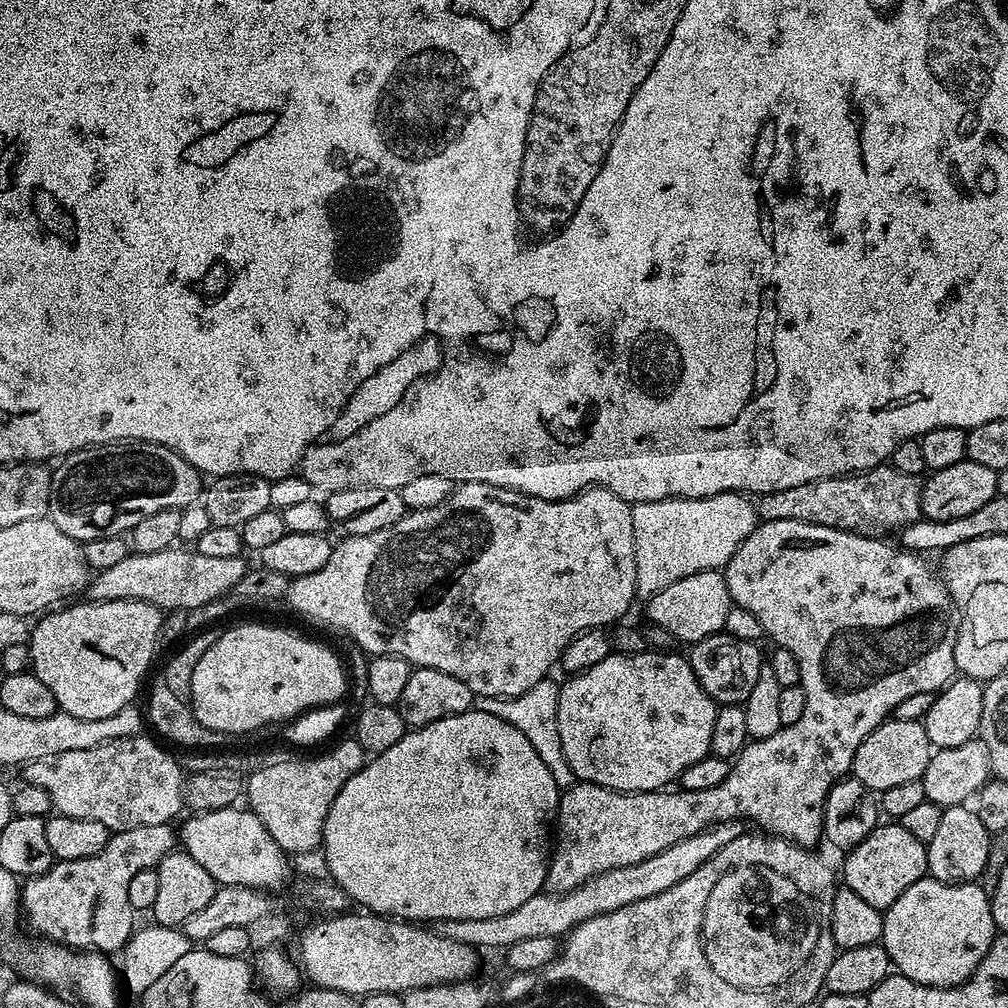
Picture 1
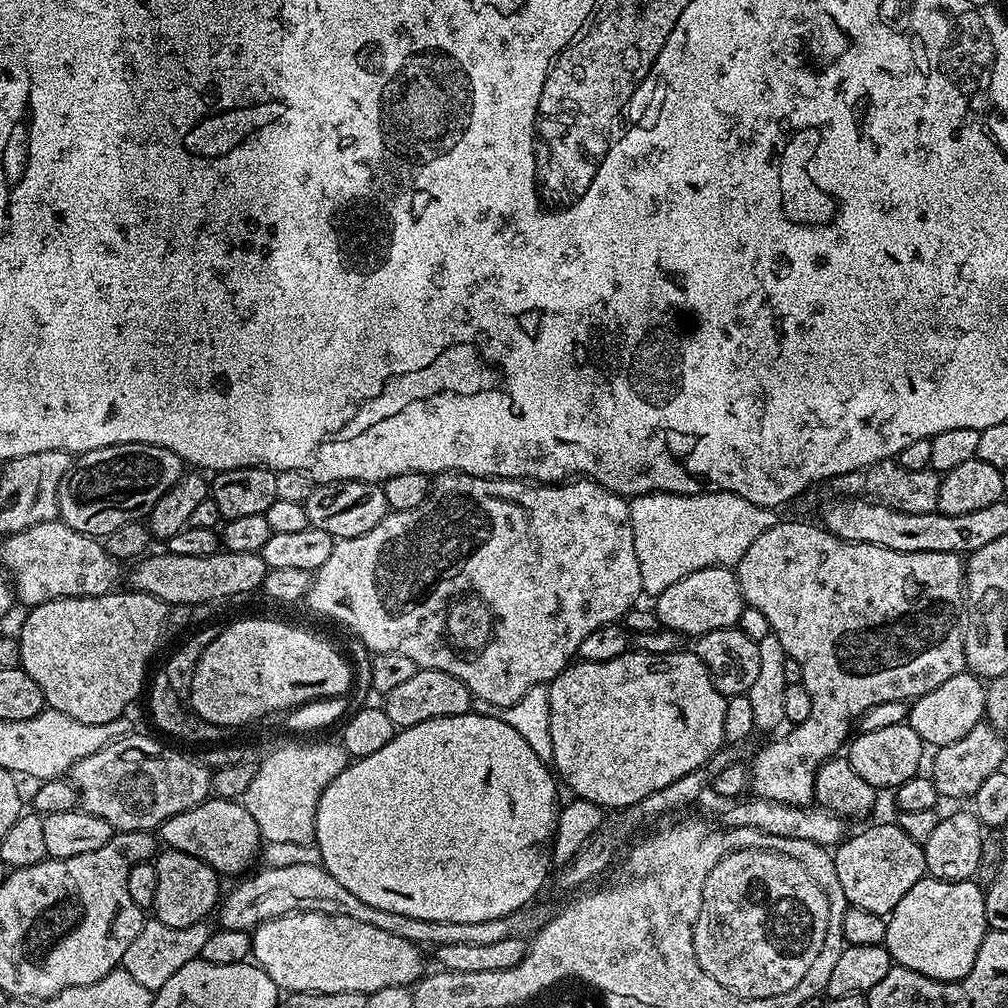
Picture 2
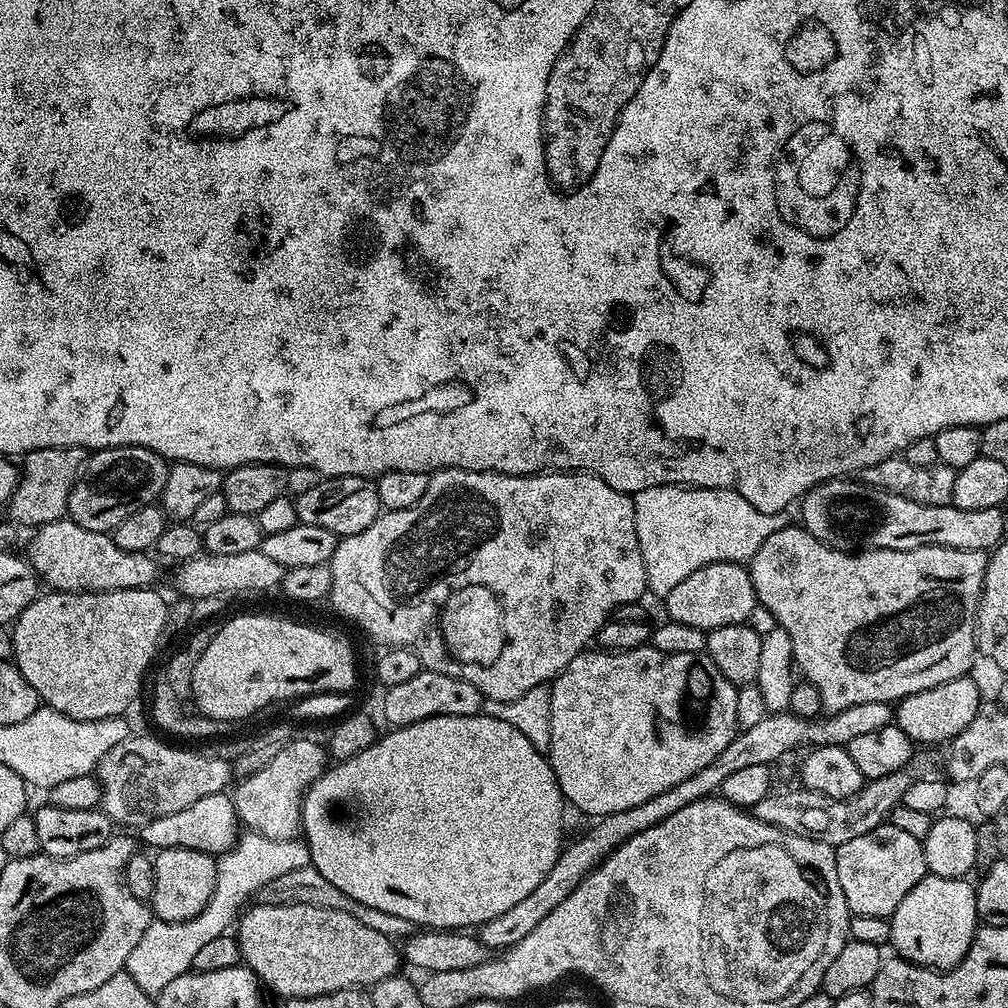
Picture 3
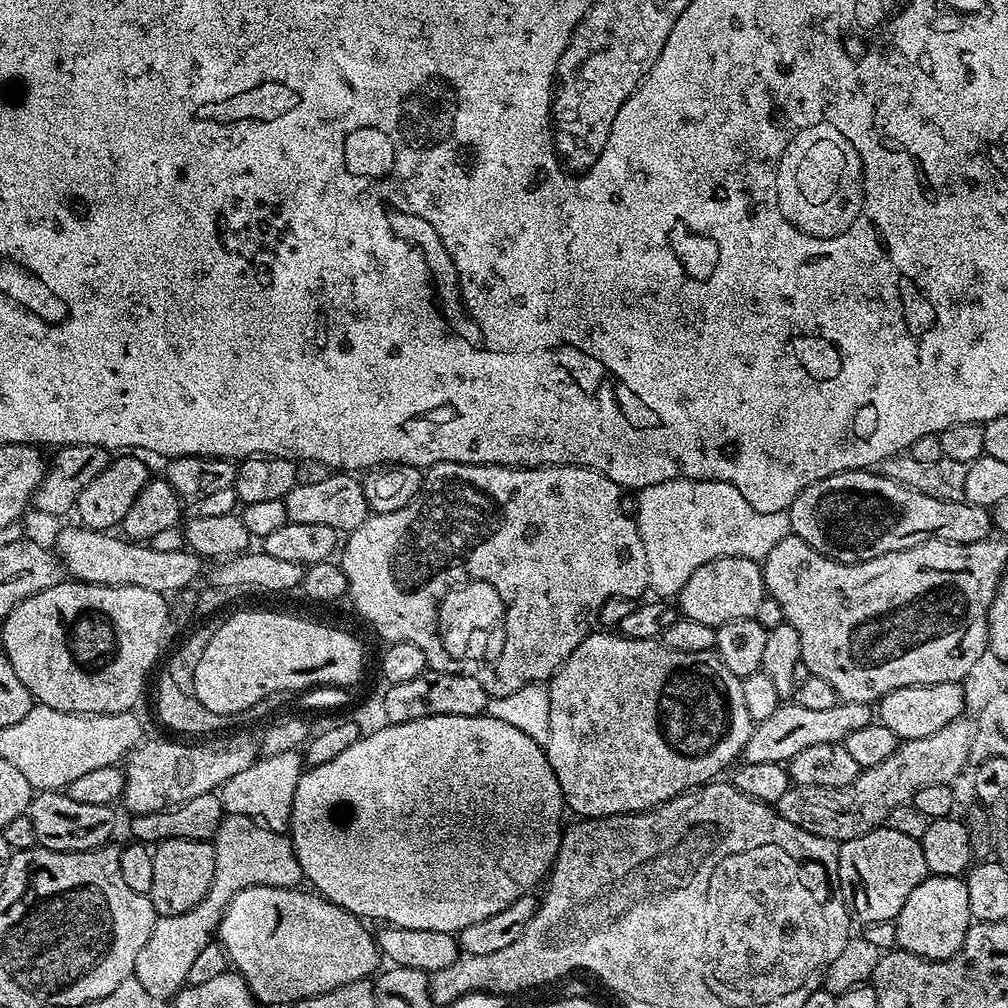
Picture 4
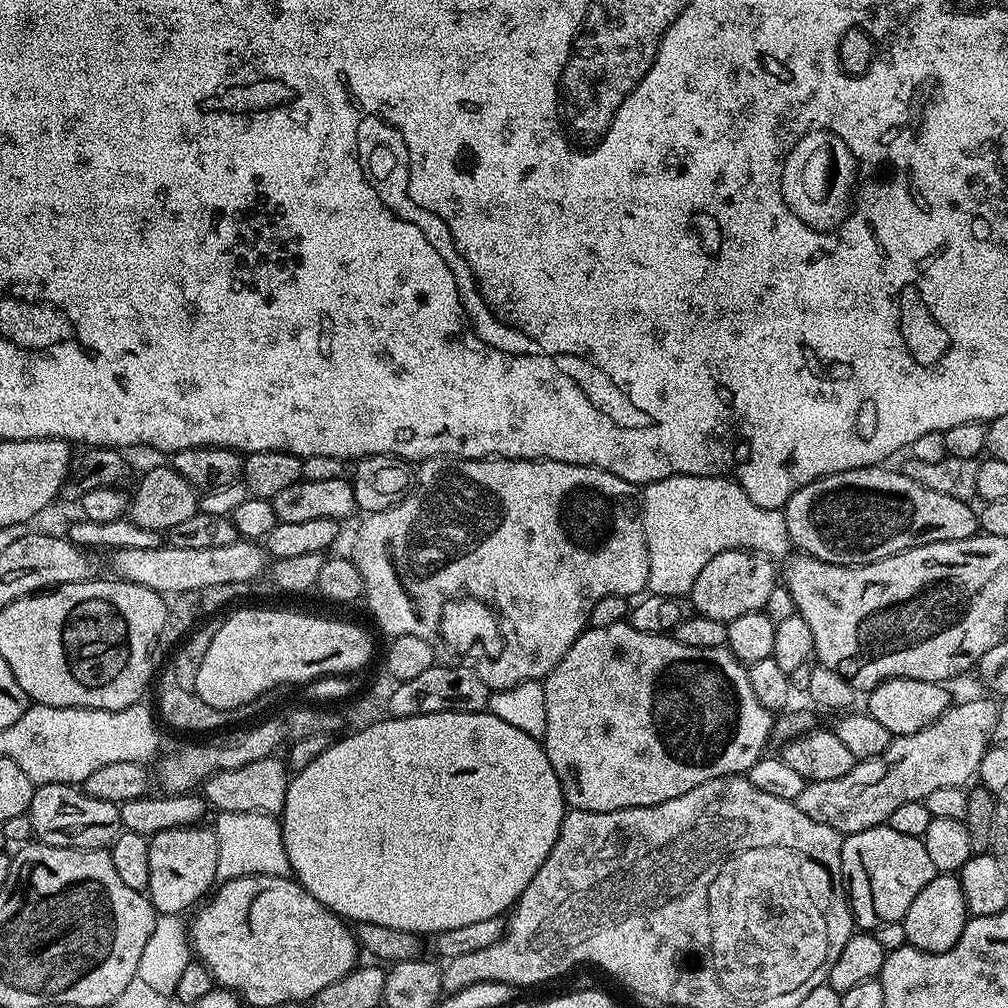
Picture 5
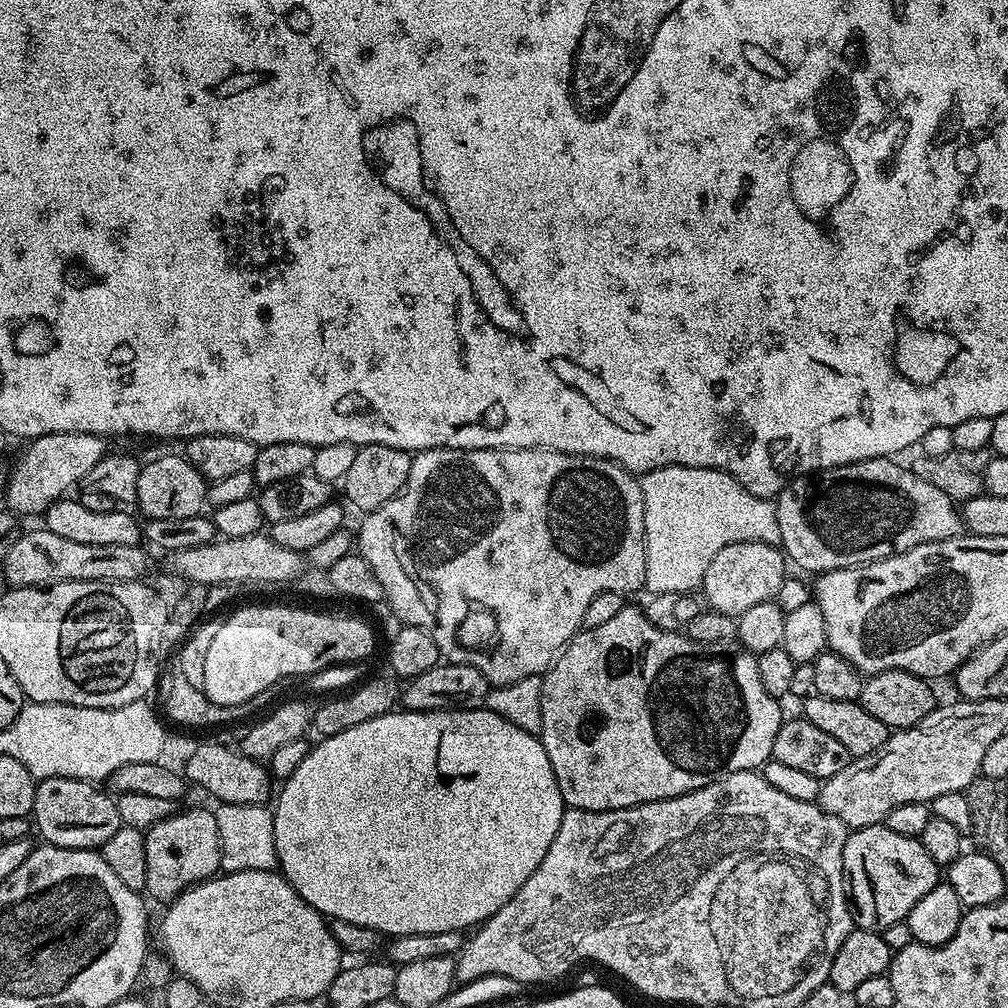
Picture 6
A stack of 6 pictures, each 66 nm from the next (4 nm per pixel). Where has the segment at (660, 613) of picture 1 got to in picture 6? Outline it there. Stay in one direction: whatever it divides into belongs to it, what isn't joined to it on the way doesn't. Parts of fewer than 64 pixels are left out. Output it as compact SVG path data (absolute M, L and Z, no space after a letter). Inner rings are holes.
M734 542L734 546L725 546L714 554L704 575L702 595L705 605L713 612L735 618L746 614L750 606L758 606L758 602L775 601L778 586L786 579L784 564L786 557L775 544Z

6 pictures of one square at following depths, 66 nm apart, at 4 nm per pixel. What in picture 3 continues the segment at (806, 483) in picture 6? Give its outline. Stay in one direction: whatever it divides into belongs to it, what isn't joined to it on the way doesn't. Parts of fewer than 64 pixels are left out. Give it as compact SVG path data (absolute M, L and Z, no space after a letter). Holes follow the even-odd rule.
M833 478L816 484L799 501L799 523L818 542L843 552L861 550L914 550L922 546L946 546L954 550L987 553L1005 539L1000 508L962 510L952 503L930 506L910 502L893 492L872 488L856 478Z

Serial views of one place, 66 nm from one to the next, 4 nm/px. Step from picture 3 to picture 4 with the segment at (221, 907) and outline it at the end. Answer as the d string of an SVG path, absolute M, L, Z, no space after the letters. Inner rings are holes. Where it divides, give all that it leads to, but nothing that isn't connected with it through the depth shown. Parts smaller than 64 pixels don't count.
M225 815L220 822L220 829L214 837L214 882L210 890L206 890L206 898L194 906L194 910L186 910L186 914L162 916L154 922L154 930L150 930L150 938L146 946L138 953L138 962L134 962L132 976L142 984L143 989L158 999L171 1001L181 988L188 984L190 966L196 955L210 943L213 943L220 927L220 919L229 902L236 894L250 886L274 886L275 888L294 888L304 880L302 866L298 866L298 858L292 849L291 839L285 833L275 832L261 824L258 820L251 820L245 816Z

